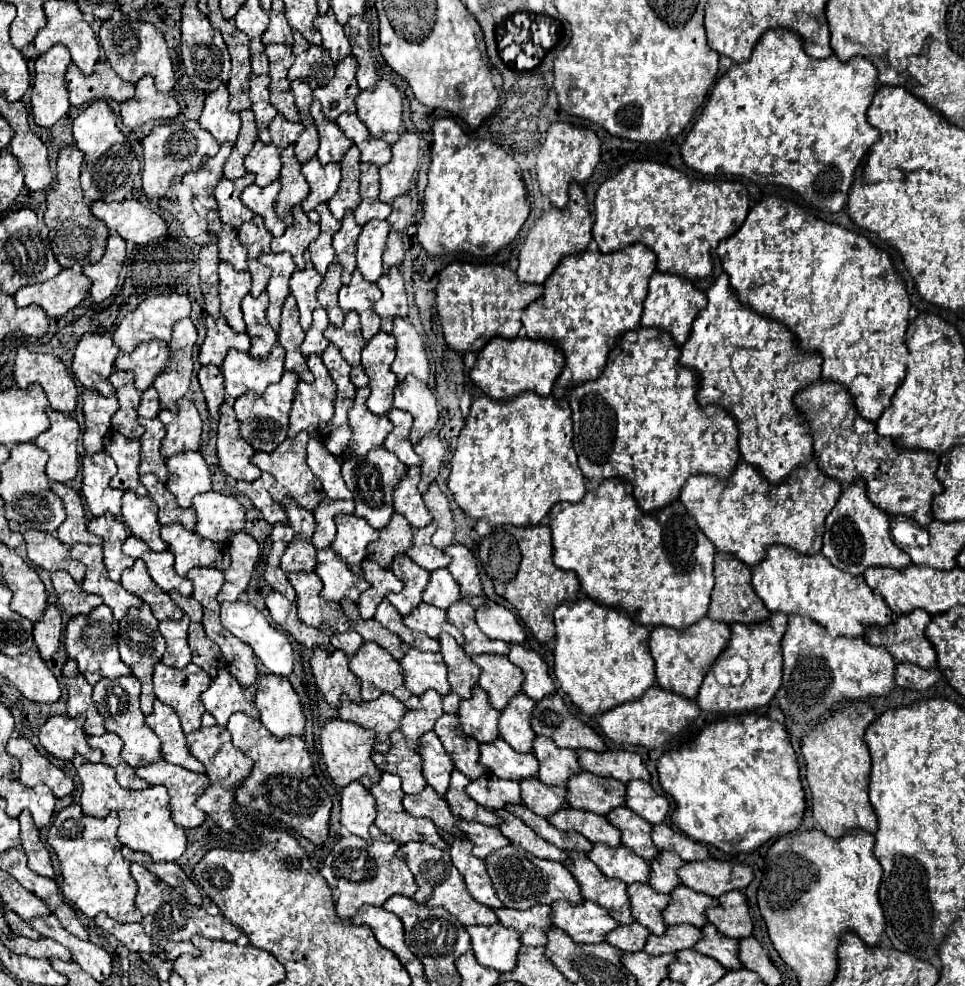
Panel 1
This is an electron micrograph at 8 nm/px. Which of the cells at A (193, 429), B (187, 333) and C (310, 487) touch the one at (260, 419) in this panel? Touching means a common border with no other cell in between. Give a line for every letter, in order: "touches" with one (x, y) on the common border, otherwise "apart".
A: apart
B: apart
C: touches (272, 450)

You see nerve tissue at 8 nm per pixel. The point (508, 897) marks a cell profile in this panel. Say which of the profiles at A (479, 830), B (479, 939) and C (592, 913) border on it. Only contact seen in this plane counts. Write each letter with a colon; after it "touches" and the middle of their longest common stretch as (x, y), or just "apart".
A: touches (495, 849)
B: apart
C: touches (566, 901)

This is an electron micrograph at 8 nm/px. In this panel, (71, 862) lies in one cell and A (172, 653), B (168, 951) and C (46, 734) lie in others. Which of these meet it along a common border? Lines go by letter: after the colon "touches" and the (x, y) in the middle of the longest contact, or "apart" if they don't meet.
A: apart
B: apart
C: apart

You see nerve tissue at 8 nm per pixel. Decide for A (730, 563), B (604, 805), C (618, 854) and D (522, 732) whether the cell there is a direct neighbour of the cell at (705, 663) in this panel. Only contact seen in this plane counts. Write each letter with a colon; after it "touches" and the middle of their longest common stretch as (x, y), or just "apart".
A: touches (718, 621)
B: apart
C: apart
D: apart

